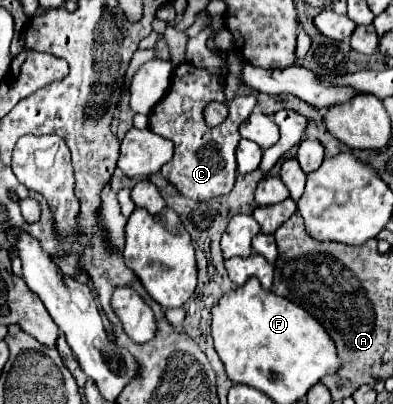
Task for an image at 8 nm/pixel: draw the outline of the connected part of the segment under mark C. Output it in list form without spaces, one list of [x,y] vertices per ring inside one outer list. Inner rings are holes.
[[[183,62],[175,70],[173,86],[165,98],[149,112],[149,128],[175,144],[175,156],[161,168],[163,176],[191,200],[211,200],[229,194],[237,178],[235,148],[241,140],[239,124],[251,114],[255,104],[257,100],[253,96],[237,96],[227,100],[223,94],[223,84],[215,76]],[[209,102],[225,102],[229,108],[227,118],[213,128],[209,128],[203,120],[203,108]]]

